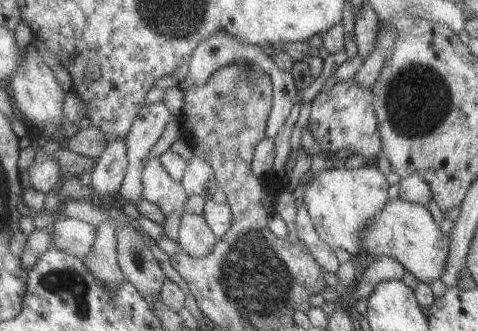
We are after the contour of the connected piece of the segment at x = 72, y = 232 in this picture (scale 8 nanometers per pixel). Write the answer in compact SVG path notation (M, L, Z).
M74 217L60 219L52 226L52 246L79 256L88 255L96 242L97 226Z

